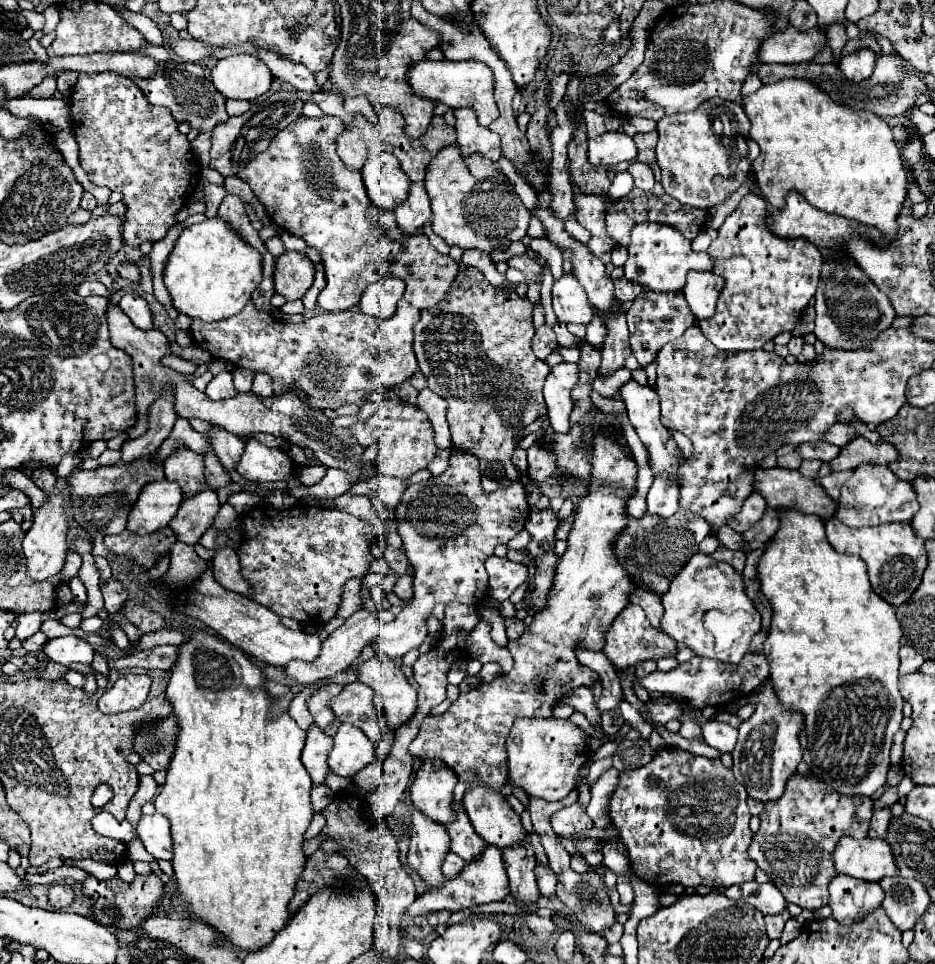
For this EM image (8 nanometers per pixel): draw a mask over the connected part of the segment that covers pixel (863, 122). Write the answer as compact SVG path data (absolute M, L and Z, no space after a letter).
M783 78L775 84L765 84L757 92L743 96L741 106L751 120L751 138L761 148L761 154L753 162L753 174L759 190L773 206L781 208L785 194L789 190L797 190L809 204L823 212L879 228L883 232L883 244L893 240L897 234L895 220L907 196L907 170L885 120L873 112L857 112L833 102L829 94L807 78Z

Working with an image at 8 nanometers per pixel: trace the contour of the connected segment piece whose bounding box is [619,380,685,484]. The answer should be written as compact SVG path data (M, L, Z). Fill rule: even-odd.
M629 380L627 384L621 386L619 394L621 394L621 398L623 398L625 406L627 406L627 414L629 414L629 420L631 420L631 424L633 424L633 428L637 430L641 442L645 444L645 448L647 448L647 452L649 452L649 468L653 470L655 476L661 474L661 472L667 472L667 476L669 476L673 482L679 484L679 480L681 480L679 468L681 468L681 464L685 462L685 458L683 458L679 446L675 444L671 432L669 432L669 430L661 424L661 420L659 420L659 396L657 392L655 392L655 388L651 388L651 386L641 386L639 382Z

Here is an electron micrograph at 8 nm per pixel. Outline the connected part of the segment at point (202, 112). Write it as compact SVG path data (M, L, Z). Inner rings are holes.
M175 60L161 62L161 74L157 74L157 78L151 78L149 82L141 82L141 78L133 78L133 82L141 86L141 90L145 92L147 100L153 106L165 106L167 110L171 110L177 122L187 122L199 134L211 132L215 126L229 120L229 114L225 112L227 98L213 86L211 80L205 78L203 68L197 64L175 62Z

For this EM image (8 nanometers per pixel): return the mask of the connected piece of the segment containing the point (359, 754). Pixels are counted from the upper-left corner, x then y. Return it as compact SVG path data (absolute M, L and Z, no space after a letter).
M341 724L333 736L333 750L329 752L329 768L339 776L353 778L363 766L375 760L375 744L367 734L353 726Z

